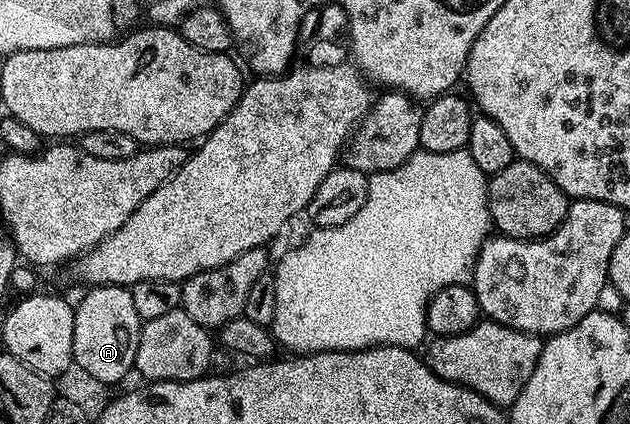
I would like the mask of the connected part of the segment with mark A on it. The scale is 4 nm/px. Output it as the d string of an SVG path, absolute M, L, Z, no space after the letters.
M91 285L85 292L87 294L74 306L73 365L79 366L88 377L110 386L135 369L143 326L136 312L136 294L133 289L114 285Z

